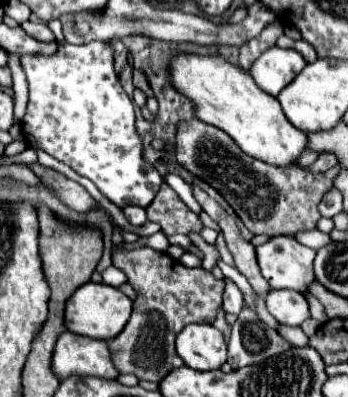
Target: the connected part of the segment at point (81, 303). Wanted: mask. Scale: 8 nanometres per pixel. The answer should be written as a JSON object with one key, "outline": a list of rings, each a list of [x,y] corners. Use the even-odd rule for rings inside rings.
{"outline":[[[86,283],[78,291],[70,295],[66,301],[66,311],[64,311],[64,325],[68,331],[76,335],[86,335],[90,339],[114,339],[124,325],[128,323],[132,313],[132,301],[116,287],[104,285],[104,283]]]}

